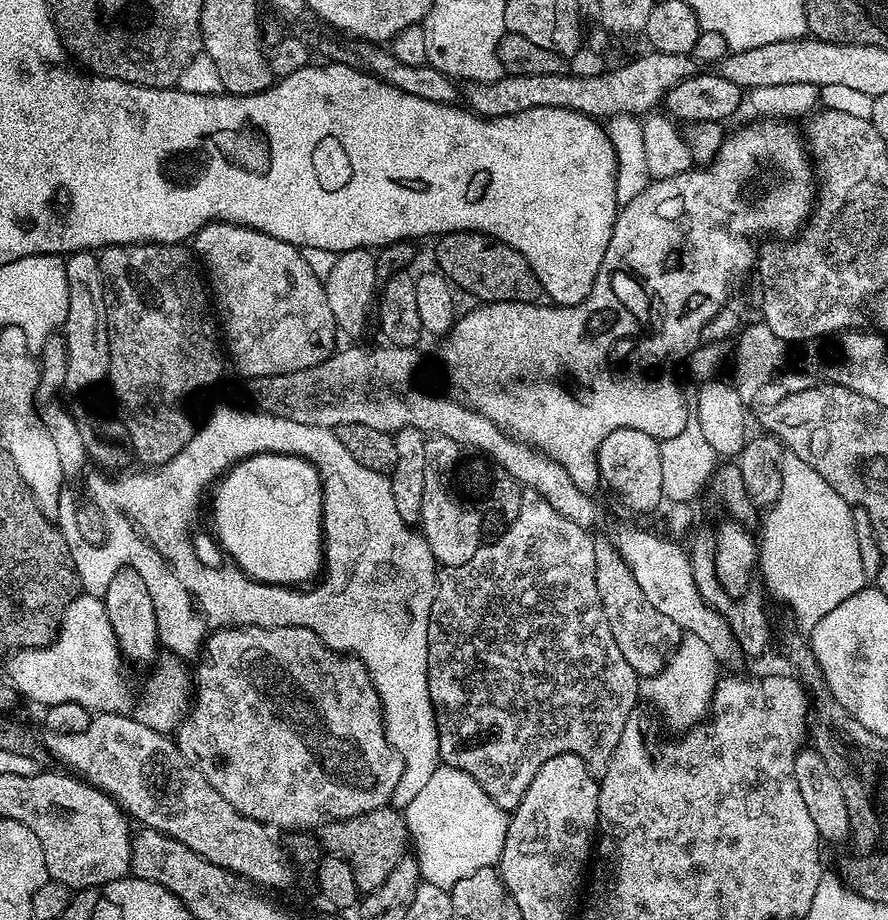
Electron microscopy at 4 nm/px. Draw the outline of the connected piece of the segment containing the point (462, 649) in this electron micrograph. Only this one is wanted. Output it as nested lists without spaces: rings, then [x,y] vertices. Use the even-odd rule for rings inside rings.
[[[525,490],[518,518],[514,518],[505,527],[504,533],[497,540],[481,543],[470,562],[462,562],[462,566],[440,568],[436,574],[434,602],[430,606],[428,619],[428,685],[436,711],[440,758],[447,767],[457,768],[473,776],[482,786],[482,790],[486,790],[488,797],[505,810],[517,808],[542,764],[555,755],[577,755],[584,760],[592,776],[604,776],[610,754],[614,754],[614,746],[618,746],[618,738],[622,738],[626,718],[630,718],[642,696],[641,677],[637,676],[630,662],[622,658],[622,650],[618,650],[618,642],[614,642],[610,622],[606,622],[602,598],[598,598],[598,582],[594,582],[596,540],[592,534],[589,529],[570,522],[570,518],[562,518],[562,514],[558,514],[558,510],[554,510],[554,506],[550,506],[550,502],[542,498],[542,494]]]

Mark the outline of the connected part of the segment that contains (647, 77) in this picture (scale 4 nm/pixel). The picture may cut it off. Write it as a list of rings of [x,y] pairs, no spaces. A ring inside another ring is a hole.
[[[647,51],[632,62],[613,70],[607,69],[596,76],[580,77],[569,72],[558,74],[505,75],[494,82],[472,82],[463,89],[467,107],[478,116],[495,118],[521,113],[522,110],[554,106],[572,109],[588,116],[608,118],[613,115],[642,116],[668,94],[670,89],[695,75],[697,61],[690,55],[666,54]]]

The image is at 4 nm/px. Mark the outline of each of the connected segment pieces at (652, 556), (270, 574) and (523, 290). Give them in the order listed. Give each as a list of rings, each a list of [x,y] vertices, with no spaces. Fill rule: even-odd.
[[[628,524],[617,530],[614,543],[626,566],[630,566],[642,594],[646,594],[646,598],[653,604],[654,610],[659,610],[666,614],[666,618],[672,619],[679,626],[681,633],[702,638],[702,641],[713,650],[721,665],[736,664],[742,660],[740,643],[736,640],[736,635],[726,622],[726,618],[718,614],[718,610],[711,608],[702,598],[694,580],[689,553],[685,549],[683,552],[678,545],[663,540],[644,528],[631,528]]]
[[[264,453],[240,460],[221,477],[212,494],[212,526],[231,560],[241,572],[264,584],[302,586],[319,577],[323,569],[324,492],[320,474],[300,456]]]
[[[447,232],[436,243],[435,267],[461,292],[477,296],[485,304],[494,302],[537,303],[544,296],[544,287],[538,282],[530,262],[514,246],[496,240],[481,232]]]

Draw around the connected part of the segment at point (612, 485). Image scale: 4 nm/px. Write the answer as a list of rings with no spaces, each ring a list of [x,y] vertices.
[[[614,430],[614,434],[606,434],[602,438],[602,446],[596,451],[596,461],[601,481],[632,512],[652,512],[665,499],[662,492],[661,441],[650,438],[650,434],[642,434],[642,430]]]

